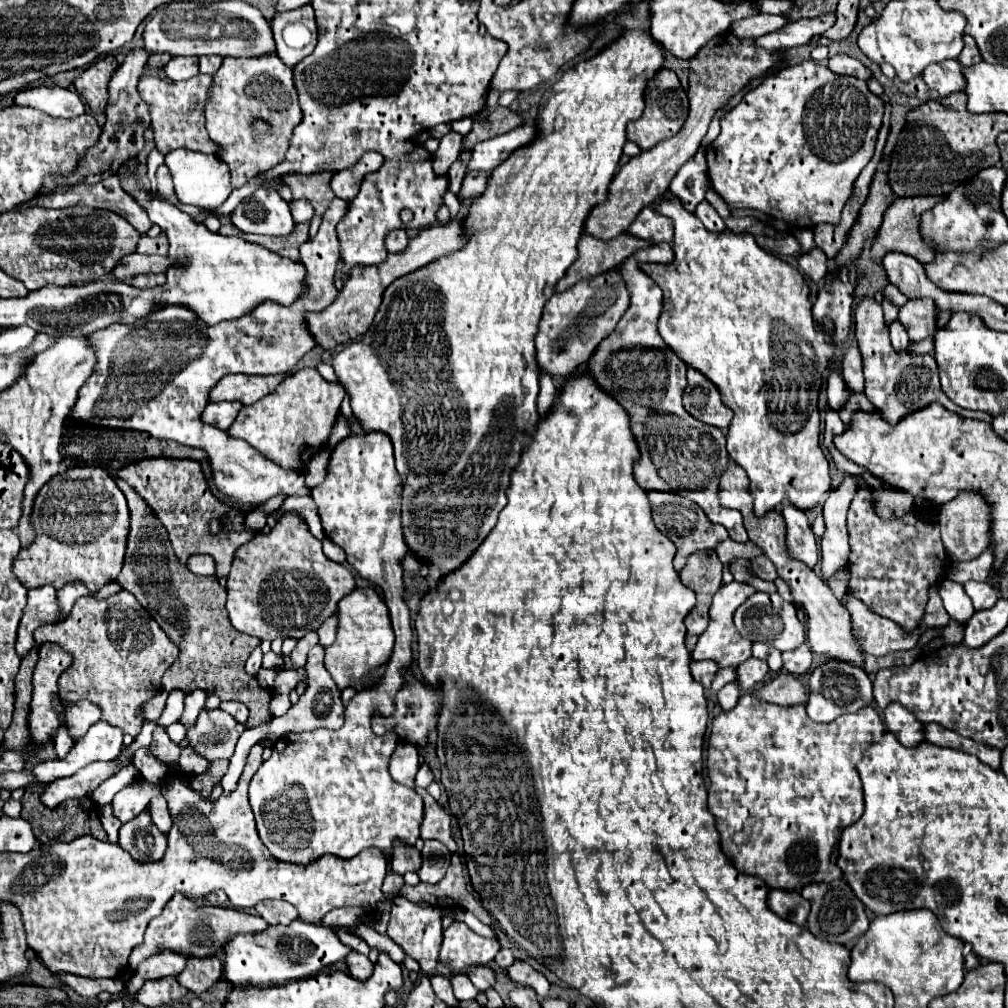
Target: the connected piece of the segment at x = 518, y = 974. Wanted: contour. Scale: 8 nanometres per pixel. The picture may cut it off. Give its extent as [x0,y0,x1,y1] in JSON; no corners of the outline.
[508,960,548,998]

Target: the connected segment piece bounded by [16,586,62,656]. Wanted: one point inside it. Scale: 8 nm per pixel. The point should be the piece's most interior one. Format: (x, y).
(42, 606)

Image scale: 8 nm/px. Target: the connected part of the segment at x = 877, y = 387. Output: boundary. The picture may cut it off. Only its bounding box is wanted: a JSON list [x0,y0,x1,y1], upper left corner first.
[854,298,982,424]

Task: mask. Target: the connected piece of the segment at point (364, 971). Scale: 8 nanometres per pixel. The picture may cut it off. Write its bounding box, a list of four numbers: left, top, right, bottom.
[346,952,374,980]

